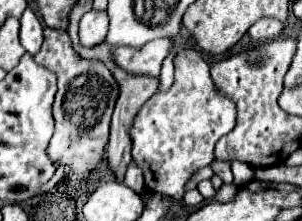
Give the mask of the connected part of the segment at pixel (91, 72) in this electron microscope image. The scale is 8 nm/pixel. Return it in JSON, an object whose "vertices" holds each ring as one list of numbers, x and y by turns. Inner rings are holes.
{"vertices":[[45,28,45,42,35,54,35,62,55,72,59,80,59,90,53,104,55,134,49,142,47,154,55,166,63,168,63,184,79,190,89,184,89,174,105,158,109,124,119,86,103,62,85,60,73,50,67,30]]}

